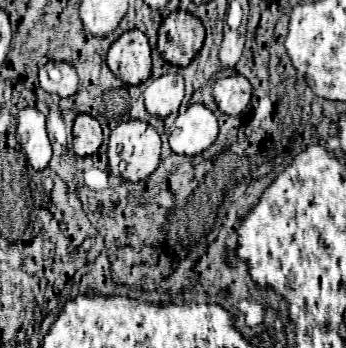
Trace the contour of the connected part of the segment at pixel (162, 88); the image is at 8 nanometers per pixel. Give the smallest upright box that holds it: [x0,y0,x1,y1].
[144,72,184,116]

